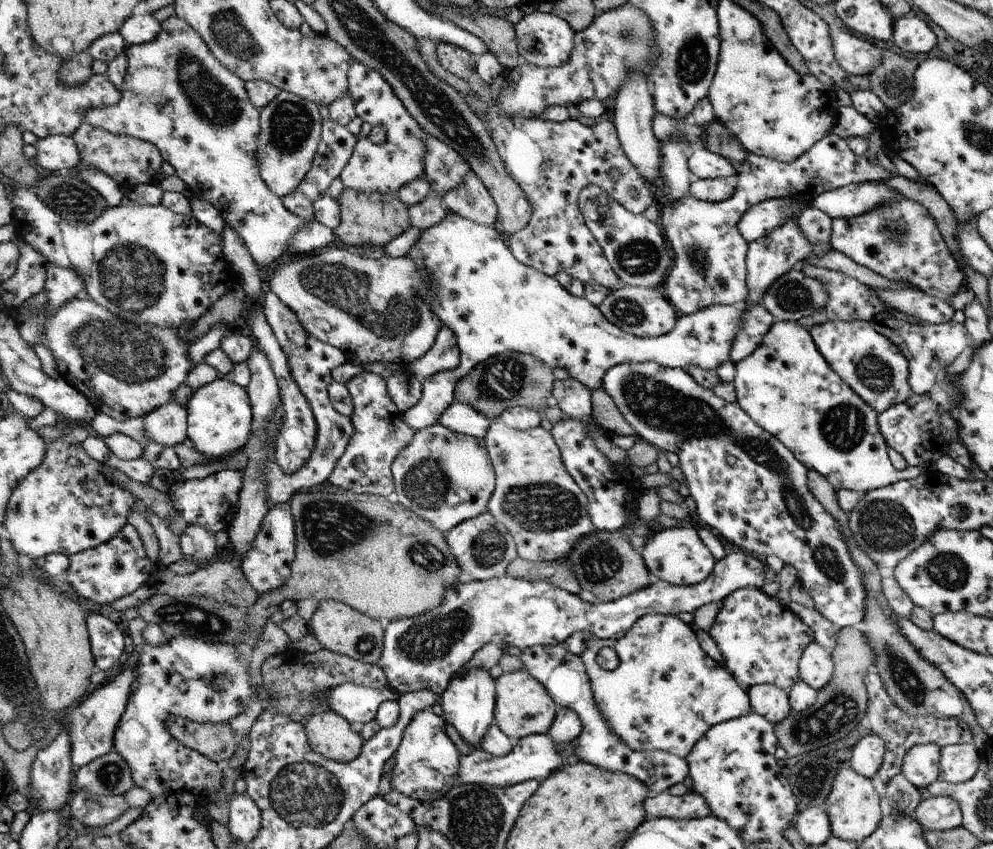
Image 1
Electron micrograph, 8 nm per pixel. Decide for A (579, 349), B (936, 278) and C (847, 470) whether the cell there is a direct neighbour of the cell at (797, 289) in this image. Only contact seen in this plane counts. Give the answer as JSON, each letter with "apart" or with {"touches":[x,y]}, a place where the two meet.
{"A":{"touches":[774,280]},"B":"apart","C":{"touches":[787,320]}}

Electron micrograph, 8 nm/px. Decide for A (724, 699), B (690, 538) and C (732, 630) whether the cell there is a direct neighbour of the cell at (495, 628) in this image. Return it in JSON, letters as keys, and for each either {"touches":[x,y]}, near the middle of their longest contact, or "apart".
{"A":{"touches":[633,625]},"B":{"touches":[689,584]},"C":{"touches":[738,588]}}

